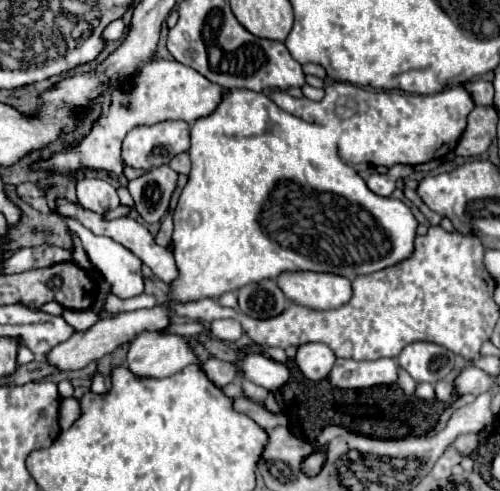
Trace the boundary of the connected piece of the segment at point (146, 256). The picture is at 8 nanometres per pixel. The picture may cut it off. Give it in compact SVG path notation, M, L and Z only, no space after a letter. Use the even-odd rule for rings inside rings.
M61 200L61 202L59 202L59 212L61 212L61 216L73 216L73 218L79 220L85 228L89 228L93 234L109 236L109 238L113 238L115 242L123 244L123 246L125 246L127 250L131 250L137 258L141 258L141 262L145 262L145 266L151 268L151 272L153 272L155 278L163 280L165 284L173 284L173 282L175 282L179 270L177 270L177 264L175 264L173 254L171 254L167 248L159 246L159 244L155 242L155 238L151 236L151 232L149 232L143 224L139 224L137 220L133 220L133 218L129 218L129 216L121 216L121 218L115 218L115 220L105 220L103 216L99 216L99 214L95 214L95 212L89 212L89 210L83 210L79 204L71 204L71 202L67 202L67 200Z

